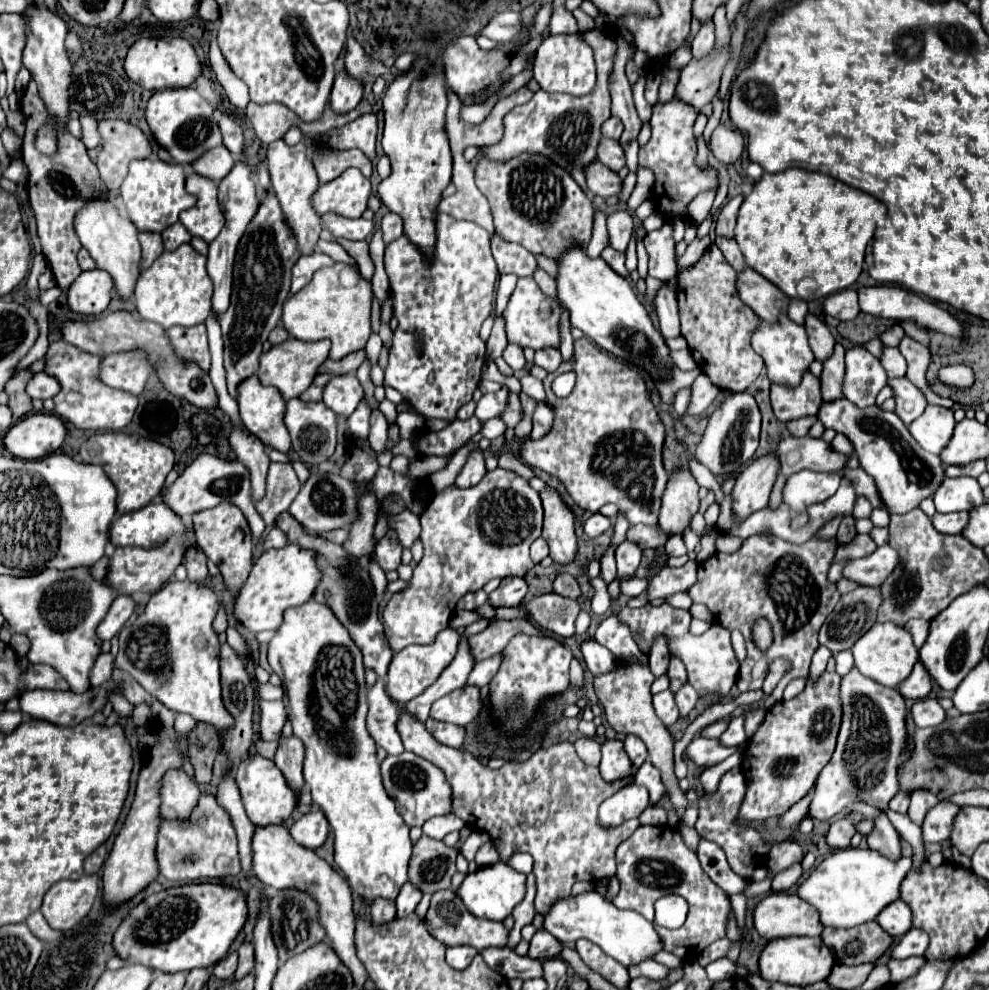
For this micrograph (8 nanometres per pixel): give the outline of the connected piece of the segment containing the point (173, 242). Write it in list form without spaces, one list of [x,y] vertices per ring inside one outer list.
[[[177,221],[173,227],[167,227],[167,229],[163,231],[163,241],[165,241],[165,249],[167,249],[167,251],[173,251],[173,249],[177,249],[179,245],[189,243],[189,241],[191,241],[191,235],[189,235],[189,231]]]

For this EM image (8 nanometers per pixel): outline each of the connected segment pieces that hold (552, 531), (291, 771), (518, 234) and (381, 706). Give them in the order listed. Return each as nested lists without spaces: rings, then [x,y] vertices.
[[[547,487],[539,493],[545,509],[543,521],[543,539],[549,543],[551,557],[555,563],[565,565],[573,561],[577,553],[577,535],[575,535],[575,517],[571,509],[563,503],[557,489]]]
[[[293,735],[289,739],[281,737],[279,739],[279,749],[277,749],[277,755],[275,755],[275,765],[281,769],[285,781],[289,781],[291,789],[301,795],[301,789],[303,789],[303,757],[305,757],[305,751],[303,751],[303,743]]]
[[[521,155],[509,163],[481,161],[475,183],[491,203],[497,235],[507,243],[517,243],[533,255],[547,255],[555,261],[571,243],[587,247],[593,229],[593,203],[569,173],[543,155]]]
[[[377,679],[375,687],[369,689],[369,713],[367,713],[367,729],[375,743],[383,747],[389,755],[403,753],[403,743],[397,733],[399,709],[391,703],[391,699],[383,691],[383,681]]]

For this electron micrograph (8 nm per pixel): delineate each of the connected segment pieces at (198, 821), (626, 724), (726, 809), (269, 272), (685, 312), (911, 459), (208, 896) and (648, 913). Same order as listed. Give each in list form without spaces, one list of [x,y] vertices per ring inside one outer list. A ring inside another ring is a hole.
[[[201,795],[199,809],[193,811],[191,821],[163,821],[159,829],[159,873],[169,881],[197,881],[197,879],[223,879],[241,871],[237,853],[237,835],[229,815],[217,805],[213,795]]]
[[[621,663],[617,671],[609,671],[609,675],[597,675],[595,677],[595,693],[601,701],[601,707],[605,711],[605,719],[617,733],[621,735],[637,735],[649,751],[649,761],[661,771],[661,779],[665,783],[665,789],[669,791],[673,811],[681,817],[687,809],[685,793],[679,789],[679,781],[673,773],[673,737],[667,731],[667,727],[657,719],[653,705],[651,705],[651,683],[655,681],[655,675],[649,671],[647,663]]]
[[[727,771],[719,783],[719,789],[713,795],[703,795],[699,803],[699,819],[695,823],[695,829],[701,837],[715,841],[721,845],[721,849],[727,855],[729,867],[747,881],[763,881],[767,877],[775,877],[779,871],[787,869],[789,865],[803,859],[803,851],[797,843],[785,841],[785,843],[763,843],[761,833],[753,827],[737,823],[739,805],[745,797],[747,781],[741,771]]]
[[[273,189],[263,193],[257,215],[251,219],[241,243],[237,247],[233,265],[233,293],[231,305],[221,315],[221,331],[225,341],[225,369],[229,395],[237,399],[237,387],[247,377],[255,375],[259,369],[259,355],[263,353],[263,343],[269,333],[281,321],[281,307],[289,297],[291,287],[291,267],[301,255],[297,255],[297,241],[289,235],[285,227],[285,217]]]
[[[711,243],[695,265],[677,275],[677,299],[681,335],[687,339],[699,369],[721,389],[745,391],[763,369],[763,359],[751,347],[751,333],[761,319],[739,299],[735,277],[737,271]]]
[[[837,399],[821,403],[817,419],[827,429],[845,433],[851,439],[861,467],[871,477],[875,477],[879,495],[891,513],[909,513],[911,509],[919,507],[923,499],[931,497],[937,491],[945,477],[941,457],[923,451],[907,431],[903,421],[891,411],[881,411],[877,405],[859,409],[847,399]]]
[[[191,883],[169,887],[137,903],[113,935],[115,953],[127,963],[139,963],[163,973],[211,967],[221,961],[247,919],[245,893],[225,885]]]
[[[641,825],[617,849],[617,877],[621,881],[621,891],[613,903],[619,909],[633,909],[649,921],[653,921],[653,903],[659,897],[677,893],[687,899],[689,915],[679,929],[657,927],[665,951],[677,955],[679,959],[695,959],[713,941],[725,937],[727,913],[731,907],[729,897],[709,879],[709,875],[705,875],[705,871],[701,871],[695,851],[685,847],[679,831],[669,833],[663,825]]]

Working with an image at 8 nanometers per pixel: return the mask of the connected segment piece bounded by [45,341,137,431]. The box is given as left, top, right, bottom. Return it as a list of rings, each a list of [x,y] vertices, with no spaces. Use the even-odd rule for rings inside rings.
[[[53,341],[47,351],[47,367],[45,373],[55,375],[61,383],[61,393],[53,397],[55,413],[71,421],[77,429],[85,431],[119,431],[131,423],[131,417],[137,407],[137,397],[125,391],[111,389],[97,379],[101,357],[89,355],[65,341]],[[73,395],[73,397],[67,397]]]

